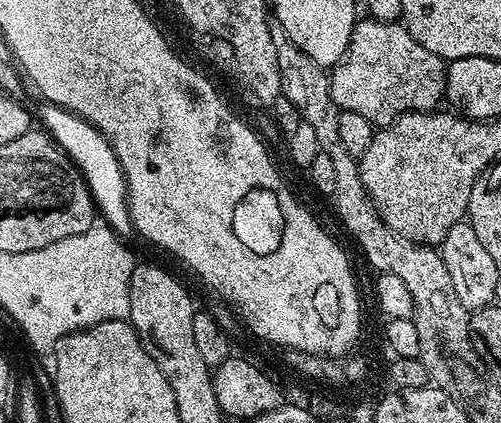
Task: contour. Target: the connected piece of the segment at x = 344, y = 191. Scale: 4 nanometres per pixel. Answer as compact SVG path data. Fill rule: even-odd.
M275 19L270 21L272 46L276 46L276 66L280 70L281 95L299 112L301 123L312 126L316 133L316 142L320 142L320 152L332 158L332 166L336 173L336 190L332 197L334 212L340 223L346 227L346 232L358 243L360 251L366 255L366 260L375 268L378 274L396 274L404 286L408 286L408 294L412 294L416 334L420 334L422 356L432 361L432 380L442 391L458 386L454 356L446 346L448 340L464 340L464 324L470 324L470 312L460 302L456 295L456 286L452 286L452 278L448 275L448 266L444 266L444 258L437 247L424 244L414 244L408 238L396 234L381 218L370 201L364 182L360 178L358 160L340 142L338 133L339 109L334 105L330 93L330 72L320 67L304 50L300 50L284 34L284 26Z

